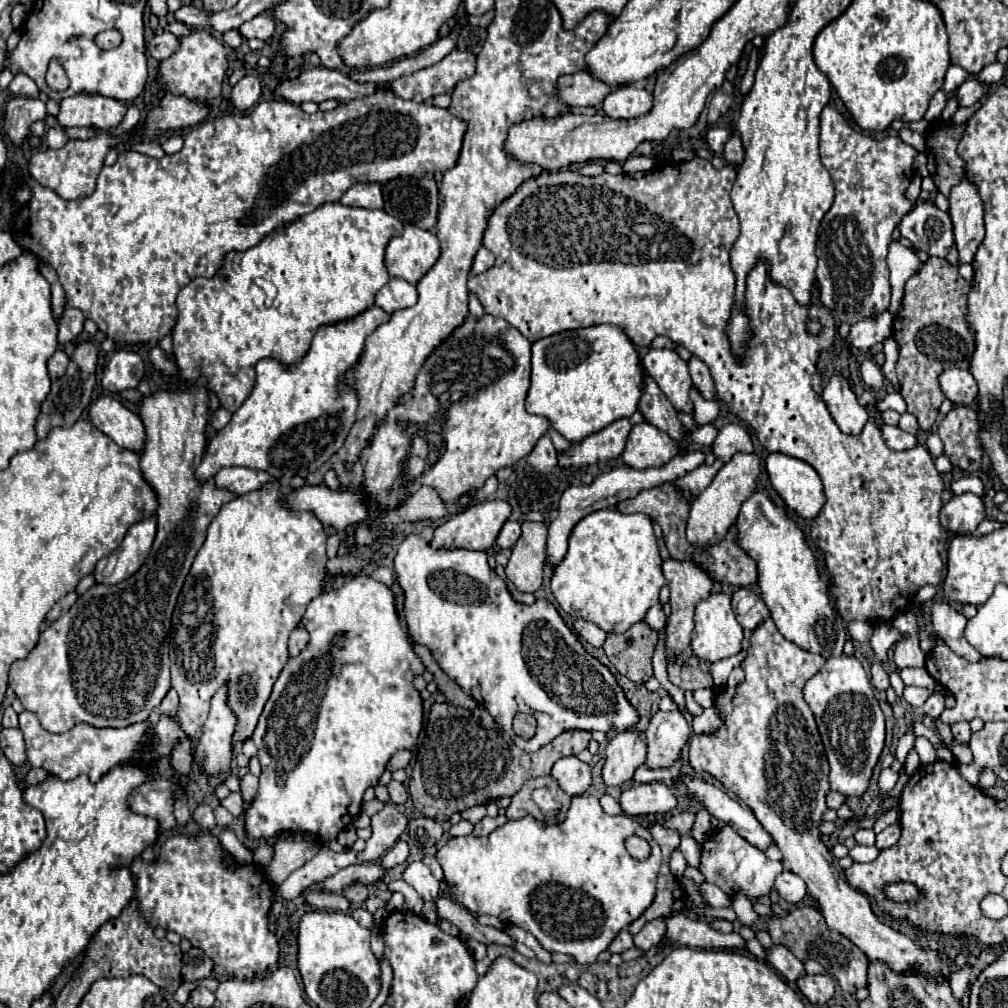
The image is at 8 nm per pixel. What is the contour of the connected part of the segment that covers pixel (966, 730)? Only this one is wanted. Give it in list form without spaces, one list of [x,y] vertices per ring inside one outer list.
[[[955,722],[955,724],[951,724],[951,730],[953,730],[955,742],[959,742],[959,744],[967,744],[969,742],[969,738],[971,738],[969,722]]]

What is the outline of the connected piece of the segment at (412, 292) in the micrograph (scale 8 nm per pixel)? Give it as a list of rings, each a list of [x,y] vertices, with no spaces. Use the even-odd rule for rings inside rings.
[[[391,278],[377,294],[375,294],[375,306],[383,308],[385,312],[393,312],[399,308],[409,308],[415,304],[417,290],[413,284],[401,280],[401,278]]]

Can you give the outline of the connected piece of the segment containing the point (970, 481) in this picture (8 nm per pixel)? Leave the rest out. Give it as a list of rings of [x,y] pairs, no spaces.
[[[967,476],[967,478],[961,478],[961,480],[957,480],[957,482],[951,484],[951,490],[953,490],[953,494],[973,492],[973,494],[977,494],[977,496],[981,496],[981,494],[985,492],[983,482],[981,482],[979,476]]]

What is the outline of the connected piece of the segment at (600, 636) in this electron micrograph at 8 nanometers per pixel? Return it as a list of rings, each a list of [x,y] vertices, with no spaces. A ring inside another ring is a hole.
[[[575,620],[575,630],[577,630],[577,634],[583,638],[583,640],[587,640],[589,644],[593,644],[593,646],[603,646],[603,642],[605,642],[605,634],[607,632],[603,632],[599,626],[595,626],[593,622],[587,622],[587,620]]]

